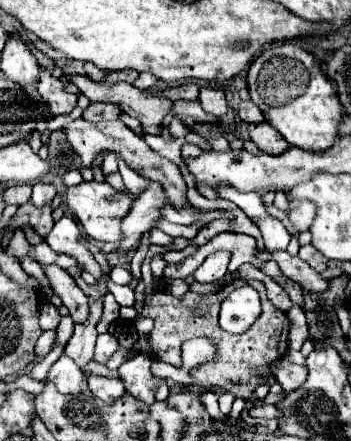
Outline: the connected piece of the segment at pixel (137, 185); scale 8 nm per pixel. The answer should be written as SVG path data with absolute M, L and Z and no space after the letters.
M119 161L119 173L121 173L121 177L123 177L123 183L135 193L135 195L139 195L141 191L145 191L145 187L147 187L147 179L145 177L141 177L139 173L135 173L135 171L131 171L123 161Z

